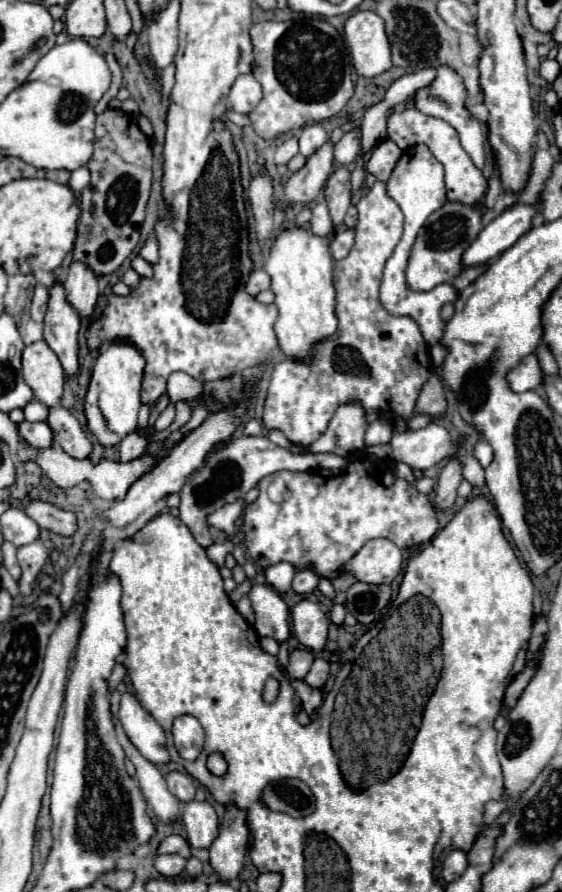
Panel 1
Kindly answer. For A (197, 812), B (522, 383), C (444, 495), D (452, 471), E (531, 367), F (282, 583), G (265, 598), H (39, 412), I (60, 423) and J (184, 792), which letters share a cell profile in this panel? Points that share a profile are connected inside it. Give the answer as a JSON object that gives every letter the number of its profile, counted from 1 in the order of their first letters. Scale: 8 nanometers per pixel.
{"A":1,"B":2,"C":3,"D":3,"E":2,"F":4,"G":5,"H":6,"I":7,"J":8}

